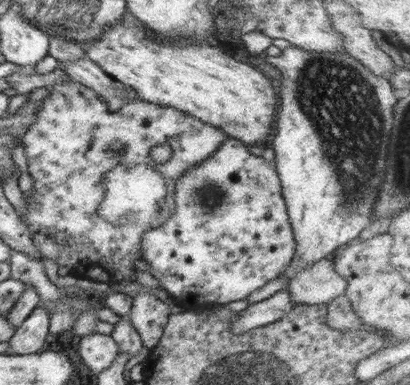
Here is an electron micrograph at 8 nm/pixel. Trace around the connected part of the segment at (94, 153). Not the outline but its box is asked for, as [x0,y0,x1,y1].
[21,79,228,284]

